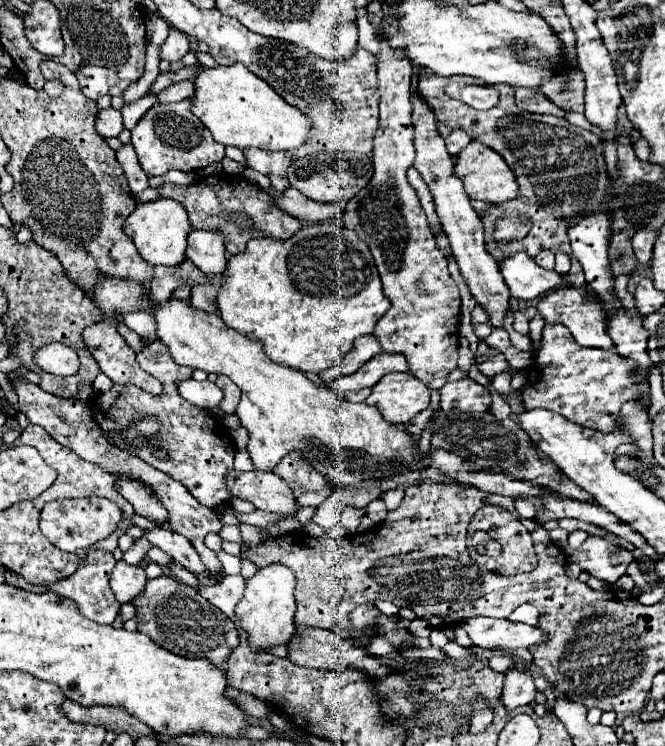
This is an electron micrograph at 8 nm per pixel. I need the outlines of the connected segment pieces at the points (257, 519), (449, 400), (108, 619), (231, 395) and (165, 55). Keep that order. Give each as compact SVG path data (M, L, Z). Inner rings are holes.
M256 509L252 513L236 513L234 511L234 515L238 517L240 523L248 523L248 525L256 525L256 527L268 527L270 523L276 523L278 519L282 519L276 513L266 513L266 511L260 511L260 509Z
M470 377L448 381L440 389L440 407L442 411L488 411L492 397L490 391L478 383L474 383Z
M90 549L84 555L84 559L78 565L74 575L66 577L66 579L60 579L56 583L50 583L50 585L40 585L40 587L42 587L42 591L50 591L50 593L56 593L60 597L66 597L66 599L74 601L78 611L84 617L88 617L96 623L102 623L102 625L110 625L116 619L118 609L120 609L120 603L118 603L118 599L114 597L114 593L108 585L108 577L110 577L114 565L116 565L116 559L112 557L112 553L102 551L102 549Z
M220 377L214 381L222 391L224 391L224 397L220 401L220 409L222 413L226 415L236 415L236 407L238 407L238 401L240 401L240 389L226 377Z
M170 27L170 33L166 37L166 41L160 47L160 59L166 59L170 63L180 61L186 53L190 51L190 41L184 33L180 33L178 29Z

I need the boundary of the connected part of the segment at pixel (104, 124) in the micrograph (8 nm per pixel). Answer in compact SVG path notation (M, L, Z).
M104 109L98 113L98 119L96 119L96 131L108 139L108 137L118 137L120 131L124 129L122 125L122 115L120 111L116 109Z

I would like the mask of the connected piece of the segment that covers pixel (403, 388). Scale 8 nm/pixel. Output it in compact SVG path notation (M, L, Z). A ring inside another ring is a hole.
M390 373L372 387L364 403L376 407L386 421L404 425L430 405L430 389L412 373Z

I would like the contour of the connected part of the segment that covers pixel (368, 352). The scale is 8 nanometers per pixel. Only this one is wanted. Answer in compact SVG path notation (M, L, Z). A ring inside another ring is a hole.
M364 335L364 337L358 337L354 349L346 355L344 363L338 365L338 367L332 367L328 371L324 371L320 377L322 381L326 381L326 385L338 377L338 375L348 375L348 373L356 373L368 359L372 359L374 355L382 353L382 347L378 343L378 339L374 335Z

